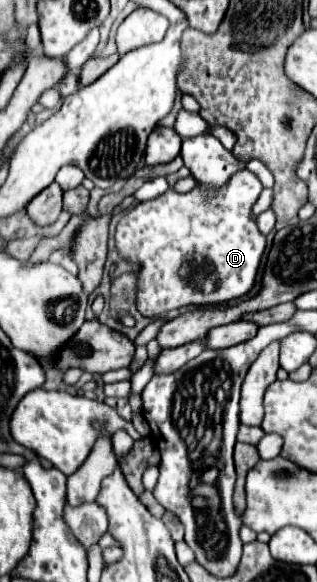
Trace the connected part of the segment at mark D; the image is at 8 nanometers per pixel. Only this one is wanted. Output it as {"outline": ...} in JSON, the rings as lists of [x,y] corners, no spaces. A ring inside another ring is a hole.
{"outline":[[[243,168],[243,170],[235,172],[229,178],[229,182],[221,188],[205,188],[203,190],[203,186],[197,184],[191,192],[185,192],[185,194],[167,190],[165,194],[161,194],[155,200],[139,202],[119,220],[117,232],[115,232],[115,244],[117,244],[117,252],[121,258],[125,258],[127,262],[139,264],[137,308],[143,316],[161,318],[163,314],[185,308],[185,306],[227,304],[235,298],[245,296],[255,286],[261,256],[267,246],[267,236],[261,234],[261,230],[257,228],[257,220],[251,218],[253,204],[257,202],[261,190],[263,190],[263,184],[259,182],[259,178],[253,172],[249,172],[247,168]],[[195,254],[201,254],[207,262],[211,262],[219,274],[219,284],[211,294],[203,294],[191,286],[187,288],[187,284],[183,282],[183,276],[179,274],[183,262],[187,262]]]}

